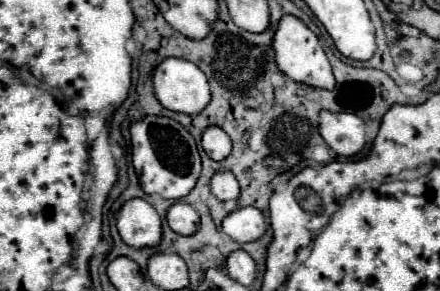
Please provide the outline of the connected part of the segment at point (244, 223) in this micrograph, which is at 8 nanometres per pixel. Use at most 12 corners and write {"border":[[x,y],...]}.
{"border":[[239,207],[223,217],[221,229],[235,241],[265,233],[257,207]]}

